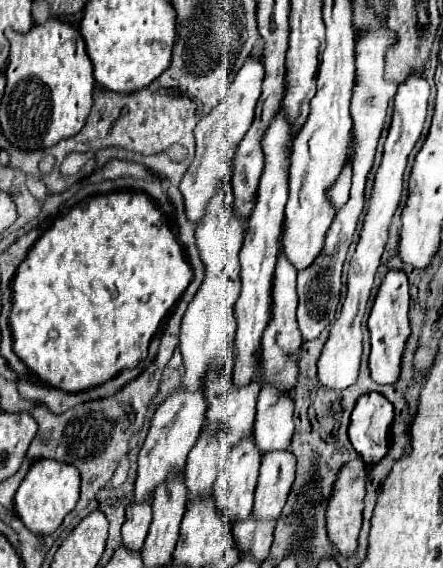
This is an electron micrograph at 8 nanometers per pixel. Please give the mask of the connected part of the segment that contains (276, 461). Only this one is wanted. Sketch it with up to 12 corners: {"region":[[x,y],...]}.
{"region":[[291,450],[263,456],[253,514],[277,520],[295,480]]}

